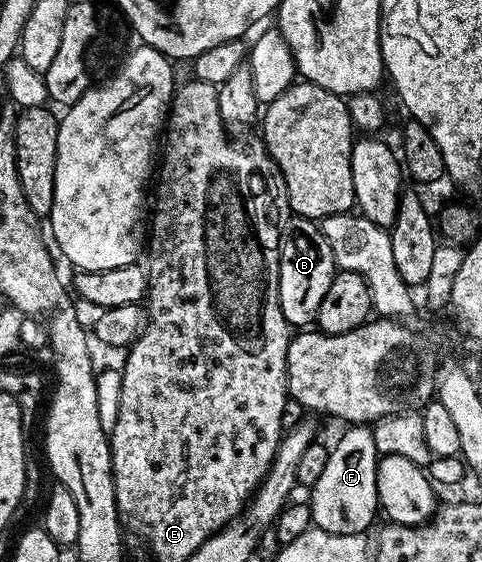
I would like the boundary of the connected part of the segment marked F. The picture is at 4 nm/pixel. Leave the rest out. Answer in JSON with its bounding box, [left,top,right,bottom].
[308,424,380,534]

